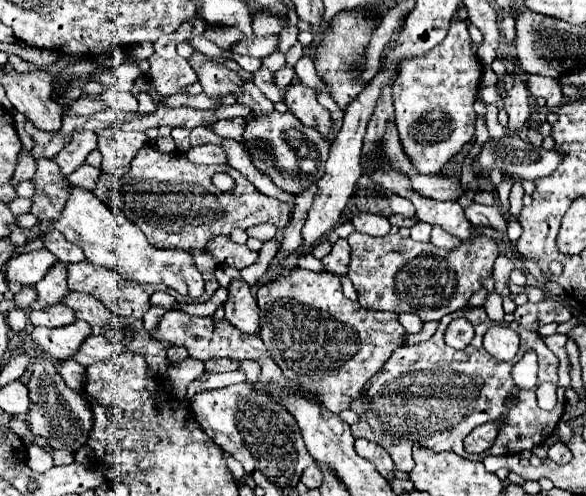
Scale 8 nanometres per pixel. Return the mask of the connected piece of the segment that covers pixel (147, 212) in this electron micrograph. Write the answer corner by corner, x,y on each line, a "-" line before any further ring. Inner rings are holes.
145,143
145,147
141,147
137,151
137,155
131,161
131,167
127,171
127,175
123,177
113,177
109,173
101,173
97,179
97,187
93,191
103,203
107,203
109,209
113,209
115,213
129,217
137,223
137,219
141,217
151,217
151,237
153,237
153,245
155,247
183,247
189,253
193,253
195,261
199,261
199,265
215,265
211,255
205,255
205,247
211,239
215,239
217,235
231,235
231,231
235,227
239,229
249,229
253,225
259,223
273,223
279,229
287,227
289,223
289,213
291,213
291,205
281,203
277,199
271,199
267,195
261,195
239,171
235,171
231,165
195,165
193,161
189,161
185,157
185,153
179,151
171,151
171,153
161,153
155,149
155,145
-
215,173
227,173
233,177
235,187
231,191
219,191
213,183
211,177

